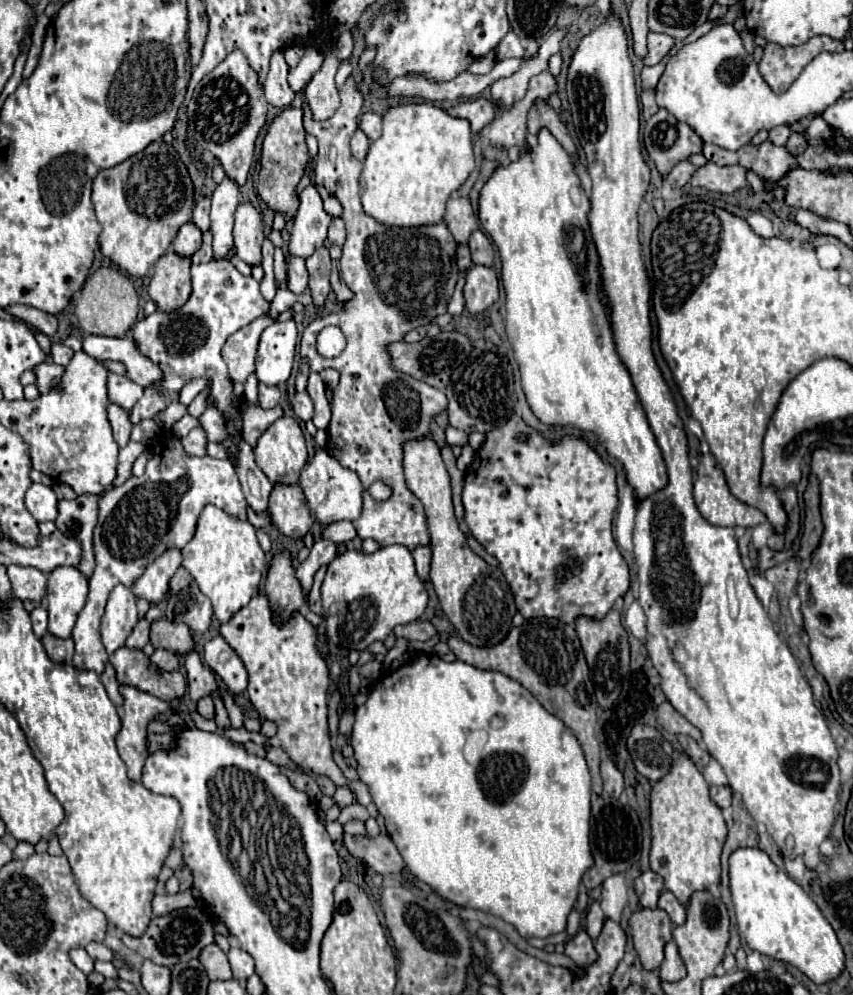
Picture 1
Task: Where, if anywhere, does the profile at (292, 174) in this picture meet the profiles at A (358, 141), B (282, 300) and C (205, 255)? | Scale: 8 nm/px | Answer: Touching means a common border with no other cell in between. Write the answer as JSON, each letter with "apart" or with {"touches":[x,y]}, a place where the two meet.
{"A":"apart","B":"apart","C":"apart"}

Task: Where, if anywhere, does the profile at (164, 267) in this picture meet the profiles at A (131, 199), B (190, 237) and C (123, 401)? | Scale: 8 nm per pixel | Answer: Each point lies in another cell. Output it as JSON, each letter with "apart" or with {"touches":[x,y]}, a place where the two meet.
{"A":{"touches":[159,258]},"B":{"touches":[178,254]},"C":"apart"}

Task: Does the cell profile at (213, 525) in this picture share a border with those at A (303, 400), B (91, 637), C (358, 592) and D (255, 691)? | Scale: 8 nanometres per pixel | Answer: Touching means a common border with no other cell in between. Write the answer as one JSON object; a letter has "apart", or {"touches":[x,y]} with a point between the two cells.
{"A":"apart","B":{"touches":[221,510]},"C":"apart","D":{"touches":[241,608]}}

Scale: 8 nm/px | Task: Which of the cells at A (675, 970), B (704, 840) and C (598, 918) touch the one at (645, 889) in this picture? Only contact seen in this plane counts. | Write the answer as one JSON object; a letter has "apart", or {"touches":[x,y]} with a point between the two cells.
{"A":"apart","B":{"touches":[660,875]},"C":"apart"}

